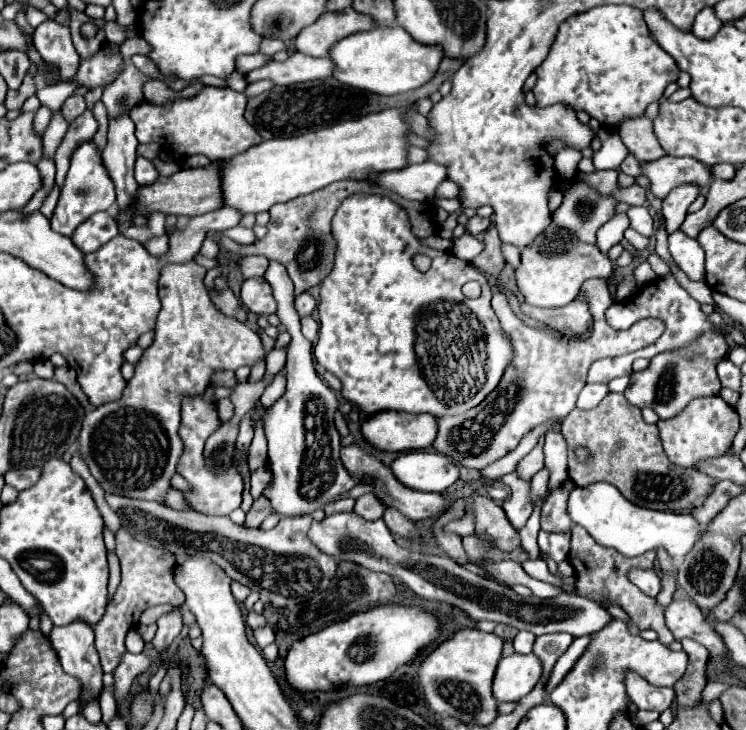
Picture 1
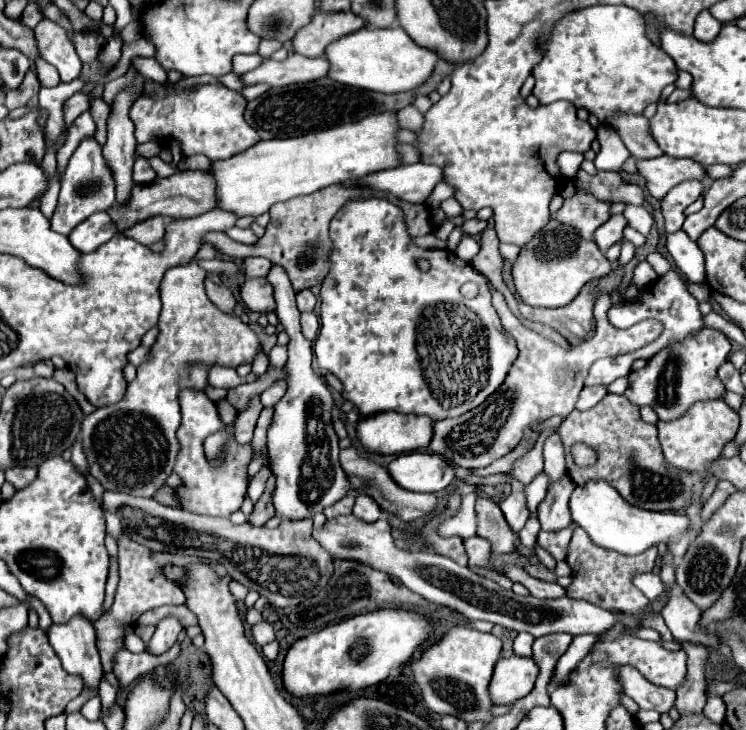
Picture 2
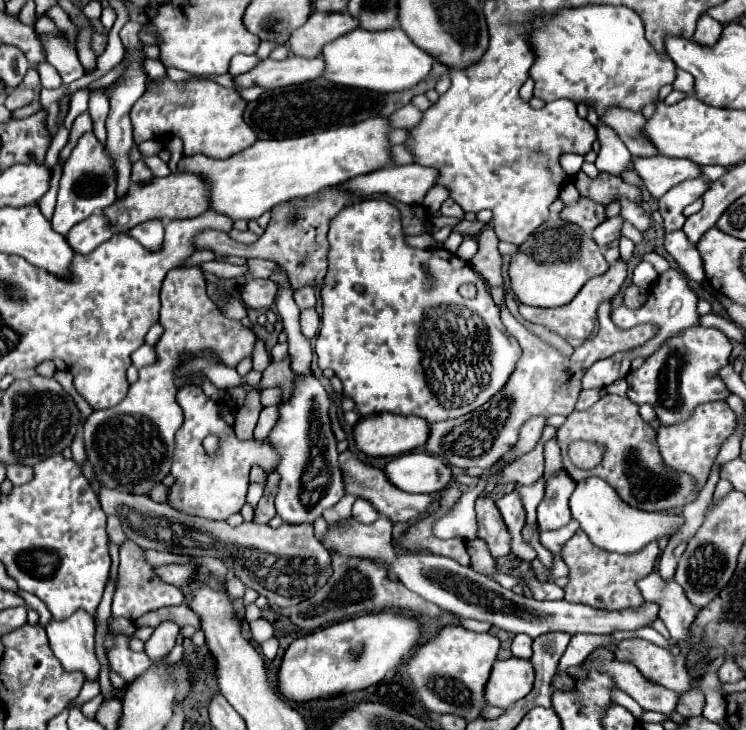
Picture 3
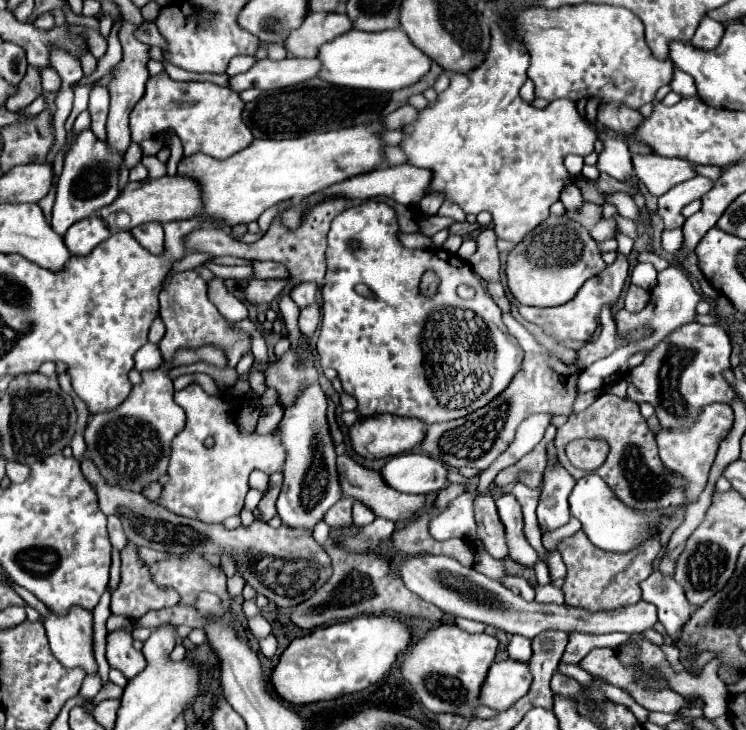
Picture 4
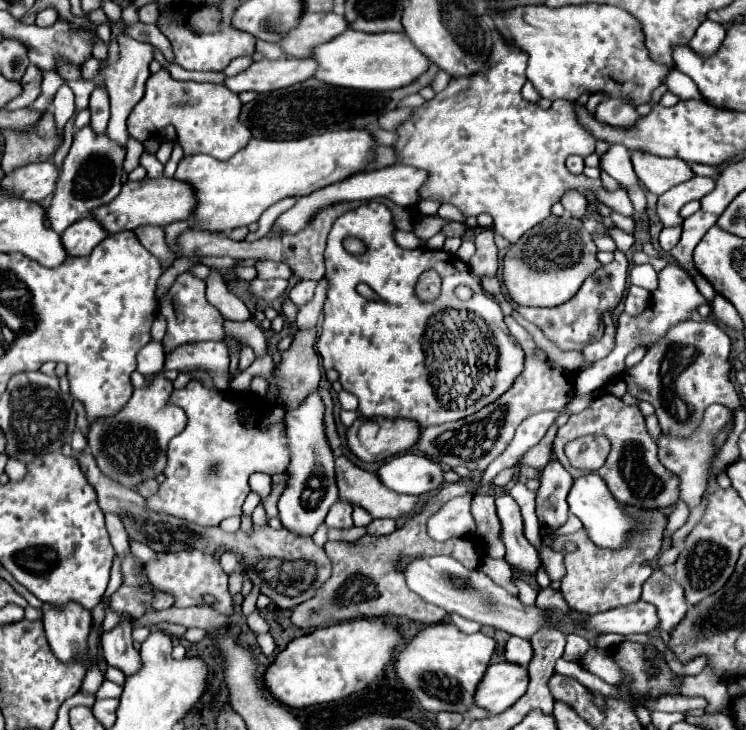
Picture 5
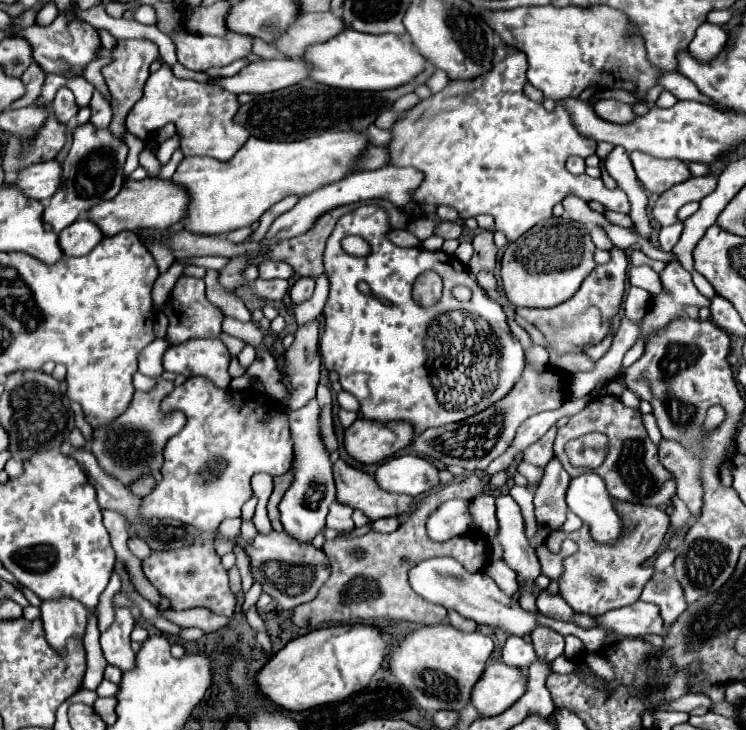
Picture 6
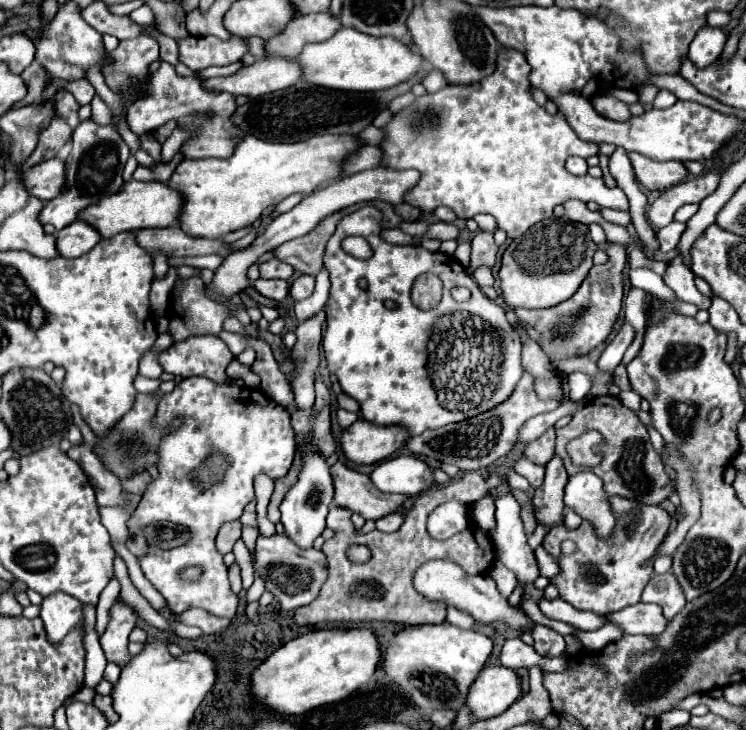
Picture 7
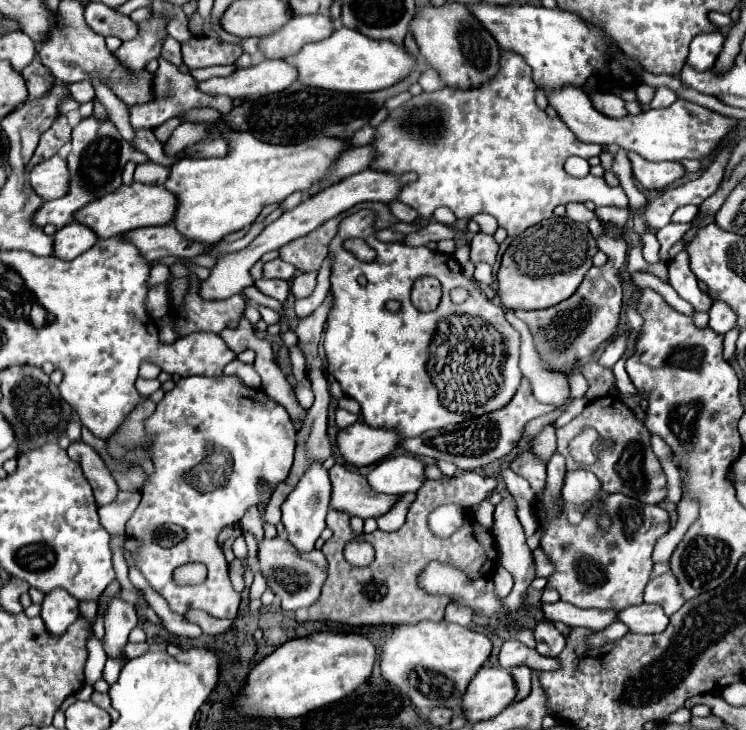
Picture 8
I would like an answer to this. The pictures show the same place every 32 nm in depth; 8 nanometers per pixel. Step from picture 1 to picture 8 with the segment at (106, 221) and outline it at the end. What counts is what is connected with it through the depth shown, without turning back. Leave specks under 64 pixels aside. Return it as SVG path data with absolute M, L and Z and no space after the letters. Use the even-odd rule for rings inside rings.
M66 224L54 234L54 256L60 260L74 260L76 256L92 248L96 240L96 234L88 232L88 228L84 228L82 224Z

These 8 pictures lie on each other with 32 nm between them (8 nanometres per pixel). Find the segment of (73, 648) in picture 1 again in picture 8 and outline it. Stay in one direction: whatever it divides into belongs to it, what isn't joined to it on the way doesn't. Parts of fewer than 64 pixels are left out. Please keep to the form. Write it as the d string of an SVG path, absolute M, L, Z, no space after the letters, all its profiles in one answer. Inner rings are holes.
M54 588L48 596L44 596L40 616L46 622L48 632L60 636L80 616L78 600L68 592L64 592L62 588Z

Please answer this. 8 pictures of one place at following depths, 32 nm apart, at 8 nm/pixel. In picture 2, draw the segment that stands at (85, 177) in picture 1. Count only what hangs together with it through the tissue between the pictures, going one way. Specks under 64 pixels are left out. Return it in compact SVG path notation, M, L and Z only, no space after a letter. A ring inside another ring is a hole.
M94 136L84 138L78 148L74 150L66 172L60 180L60 196L58 196L58 206L52 216L52 230L58 234L68 236L70 230L86 220L94 212L102 212L110 206L116 204L116 194L114 194L114 178L112 170L108 168L108 162L104 162L102 156L102 146L96 142Z

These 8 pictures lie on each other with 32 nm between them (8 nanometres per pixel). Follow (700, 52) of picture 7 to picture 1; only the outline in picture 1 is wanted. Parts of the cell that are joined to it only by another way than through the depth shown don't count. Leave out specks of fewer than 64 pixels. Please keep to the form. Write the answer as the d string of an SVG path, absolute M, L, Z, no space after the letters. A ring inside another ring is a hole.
M704 8L702 12L698 12L692 32L700 38L700 40L710 40L712 36L716 36L716 32L722 28L722 22L714 16L712 8Z

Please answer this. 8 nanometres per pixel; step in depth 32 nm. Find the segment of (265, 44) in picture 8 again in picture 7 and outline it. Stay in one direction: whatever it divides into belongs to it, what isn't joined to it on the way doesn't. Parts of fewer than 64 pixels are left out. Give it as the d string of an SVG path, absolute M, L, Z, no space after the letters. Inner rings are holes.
M298 14L280 34L264 42L264 50L268 56L296 58L304 44L322 42L330 38L338 28L340 20L332 14Z

